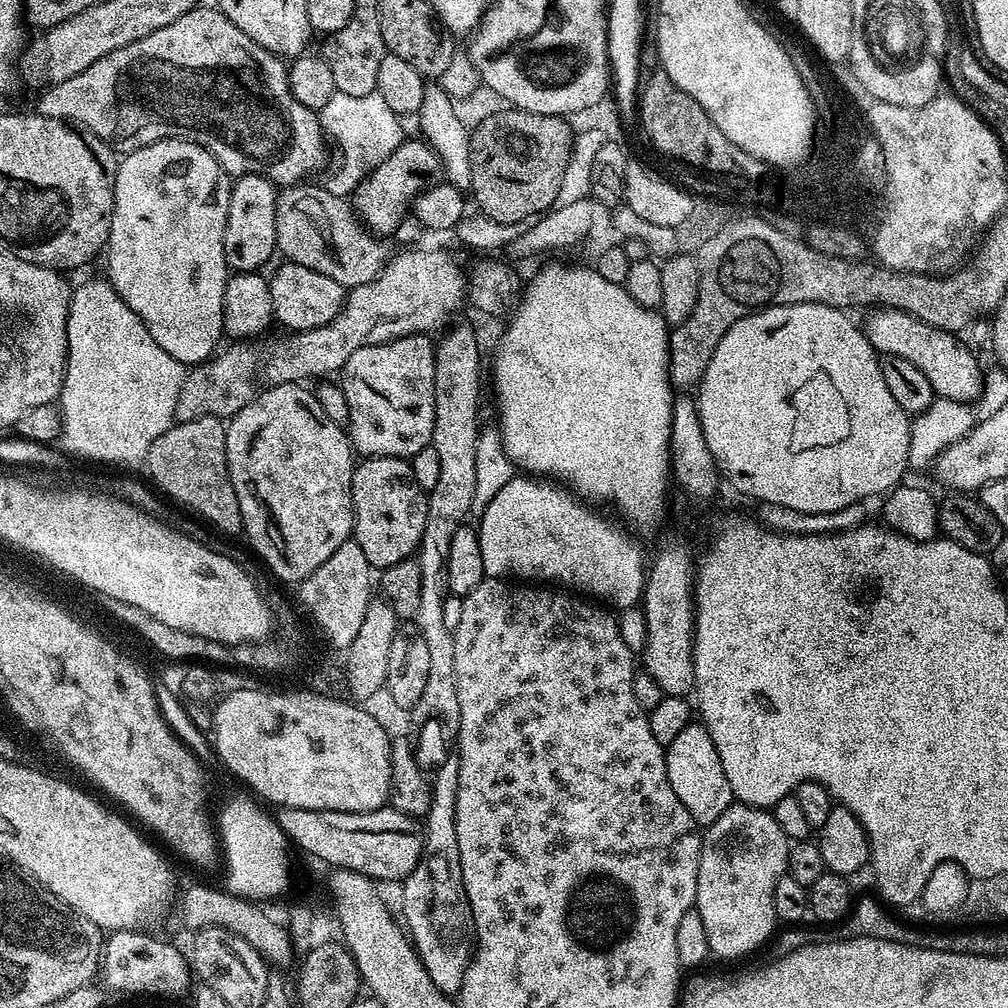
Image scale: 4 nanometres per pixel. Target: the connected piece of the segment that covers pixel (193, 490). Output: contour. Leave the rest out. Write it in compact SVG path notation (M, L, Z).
M207 416L173 423L150 446L147 464L149 474L156 479L155 487L161 493L164 491L178 503L193 508L198 515L205 516L214 527L224 532L240 532L245 527L245 513L228 477L226 424L221 417Z

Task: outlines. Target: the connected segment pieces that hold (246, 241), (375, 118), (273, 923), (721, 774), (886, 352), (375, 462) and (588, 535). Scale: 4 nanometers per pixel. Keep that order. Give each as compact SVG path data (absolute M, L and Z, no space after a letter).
M242 176L233 183L232 197L228 207L226 218L227 232L224 234L224 255L228 258L229 269L233 273L254 272L263 269L263 264L271 258L276 247L276 198L278 195L277 185L264 176Z
M337 91L330 98L330 102L326 102L326 106L319 108L318 115L320 127L324 129L327 139L331 143L333 140L344 151L344 169L336 176L337 189L351 189L359 184L366 172L366 168L360 163L368 164L367 166L378 165L396 148L397 141L392 140L392 111L376 91L362 98L354 98L354 94Z
M196 884L184 892L180 900L180 920L191 930L199 930L206 927L225 928L238 938L250 942L254 950L264 957L265 961L272 966L284 966L288 964L294 955L292 937L283 923L280 924L268 912L263 912L259 903L244 900L242 897L232 896L231 893L219 888L207 888L204 884Z
M693 722L666 746L666 774L670 778L670 786L674 786L674 794L678 794L678 802L690 810L697 825L713 824L734 802L730 782L726 782L726 770L722 770L722 758L718 758L718 750L714 750L714 742L710 738L703 723Z
M880 306L873 312L876 313L868 320L866 335L877 353L884 356L906 358L906 362L914 362L914 366L918 366L918 370L922 370L922 374L926 374L933 393L941 400L953 400L954 402L971 405L980 398L986 372L984 368L980 369L980 364L976 361L975 354L960 341L961 337L959 335L930 326L926 322L922 322L918 317L911 316L909 312L900 311L899 308Z
M378 456L360 463L352 470L354 539L373 569L383 570L409 559L419 549L427 522L428 497L414 482L414 470L407 459Z
M528 474L513 475L512 480L506 482L502 490L498 490L494 502L490 502L490 506L486 506L479 517L485 577L515 578L520 582L551 582L556 586L577 588L572 590L589 597L597 596L592 597L597 601L609 600L613 609L632 608L635 604L637 607L644 595L646 560L644 564L639 546L626 533L619 532L606 517L599 516L594 509L588 507L592 506L581 500L575 492L551 479L533 478Z

